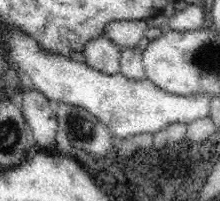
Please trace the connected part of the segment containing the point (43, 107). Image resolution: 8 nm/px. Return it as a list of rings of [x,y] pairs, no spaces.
[[[28,85],[22,86],[22,110],[24,110],[24,120],[28,131],[32,132],[32,137],[42,151],[48,153],[56,152],[56,135],[59,130],[57,115],[50,109],[48,99]]]

